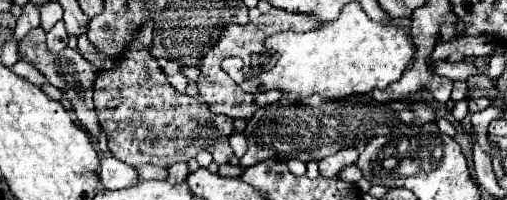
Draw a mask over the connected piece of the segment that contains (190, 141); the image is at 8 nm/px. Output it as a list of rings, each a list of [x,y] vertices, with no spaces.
[[[153,20],[145,22],[133,36],[133,40],[123,48],[123,52],[119,52],[113,58],[113,68],[109,70],[99,70],[97,72],[97,80],[95,80],[95,108],[97,108],[97,118],[99,124],[103,128],[103,132],[107,134],[109,140],[109,150],[113,152],[113,156],[125,164],[131,166],[139,166],[139,164],[157,164],[157,166],[171,166],[175,162],[181,160],[191,160],[195,158],[201,150],[213,152],[213,160],[217,164],[225,164],[229,160],[229,156],[233,154],[227,136],[233,134],[233,120],[229,116],[217,116],[209,110],[207,104],[203,104],[197,96],[187,96],[187,94],[179,94],[169,82],[165,72],[161,70],[161,66],[157,64],[157,58],[151,54],[153,48]]]

